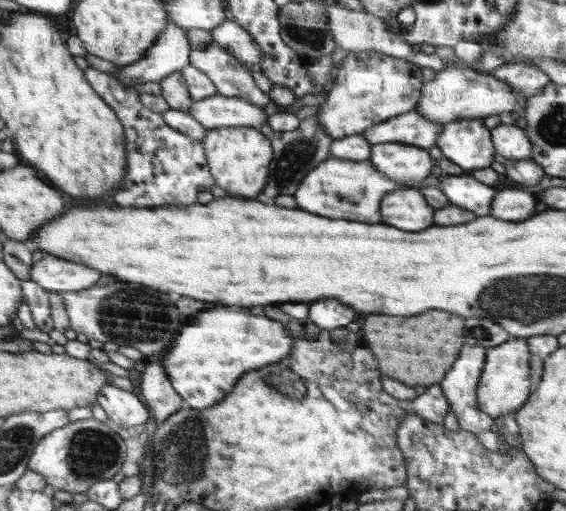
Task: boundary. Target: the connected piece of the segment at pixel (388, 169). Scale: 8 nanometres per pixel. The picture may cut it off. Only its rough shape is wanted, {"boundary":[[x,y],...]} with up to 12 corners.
{"boundary":[[372,144],[369,160],[388,178],[412,185],[430,176],[426,148]]}

